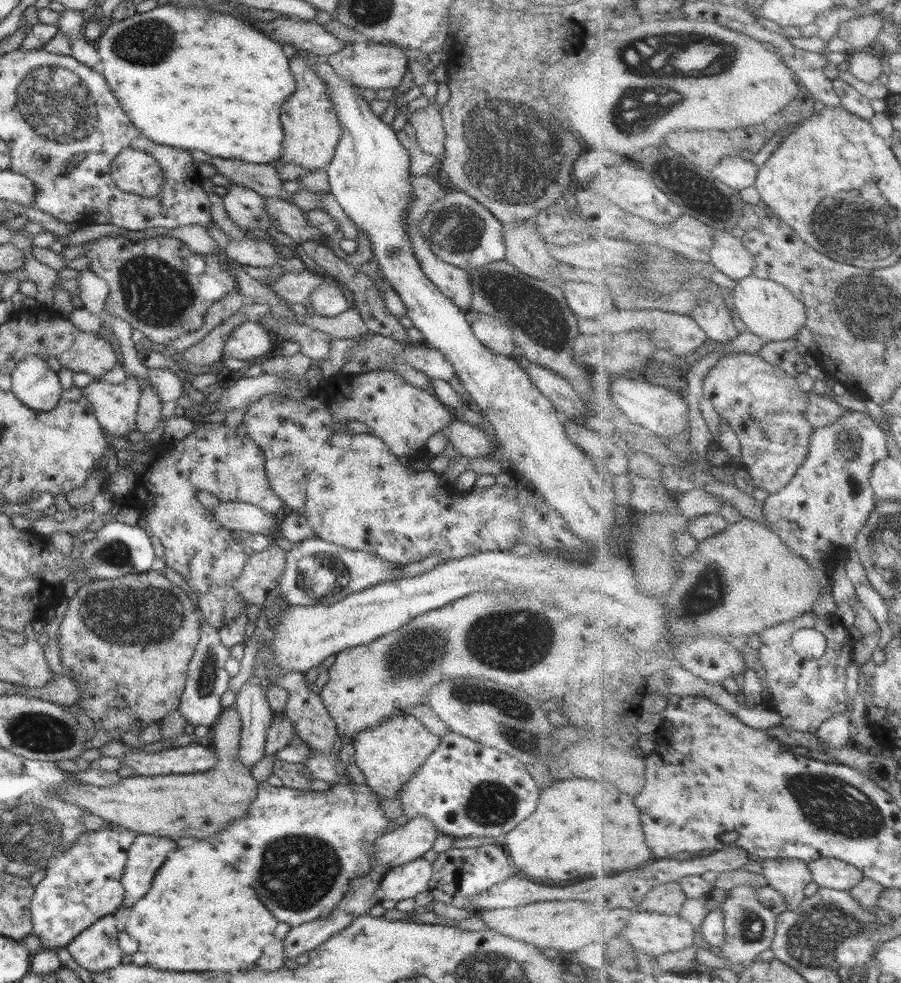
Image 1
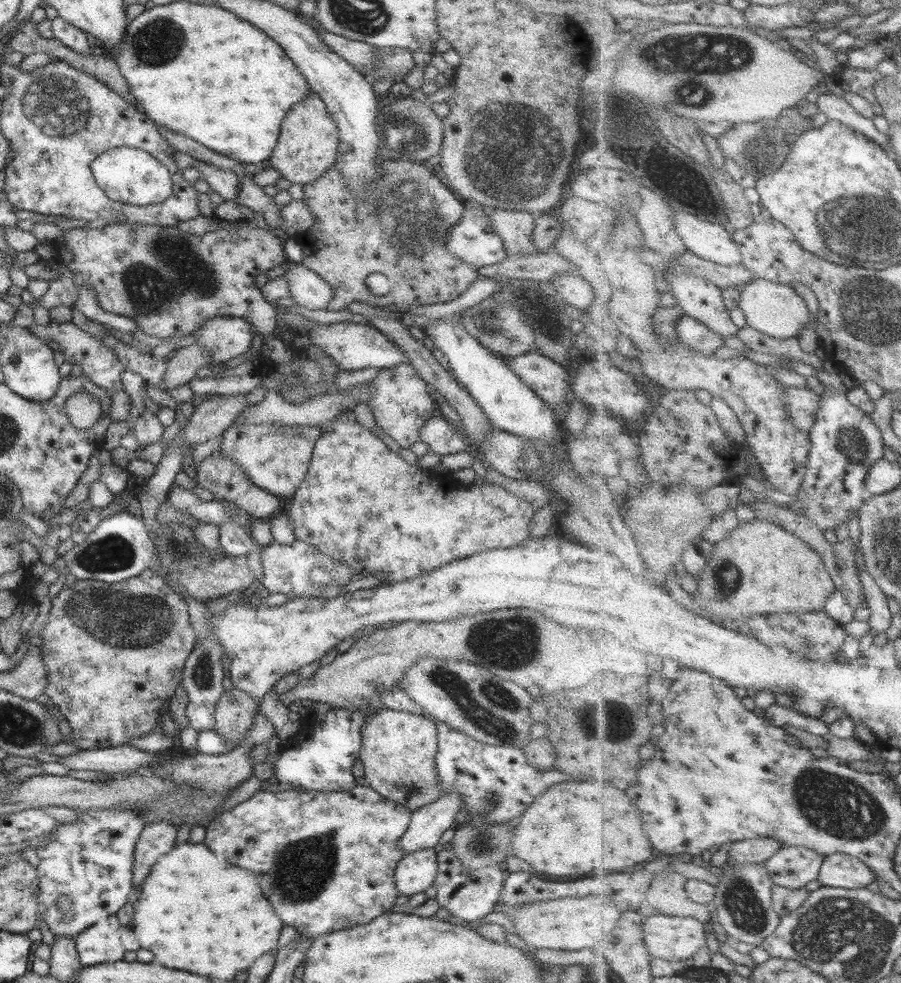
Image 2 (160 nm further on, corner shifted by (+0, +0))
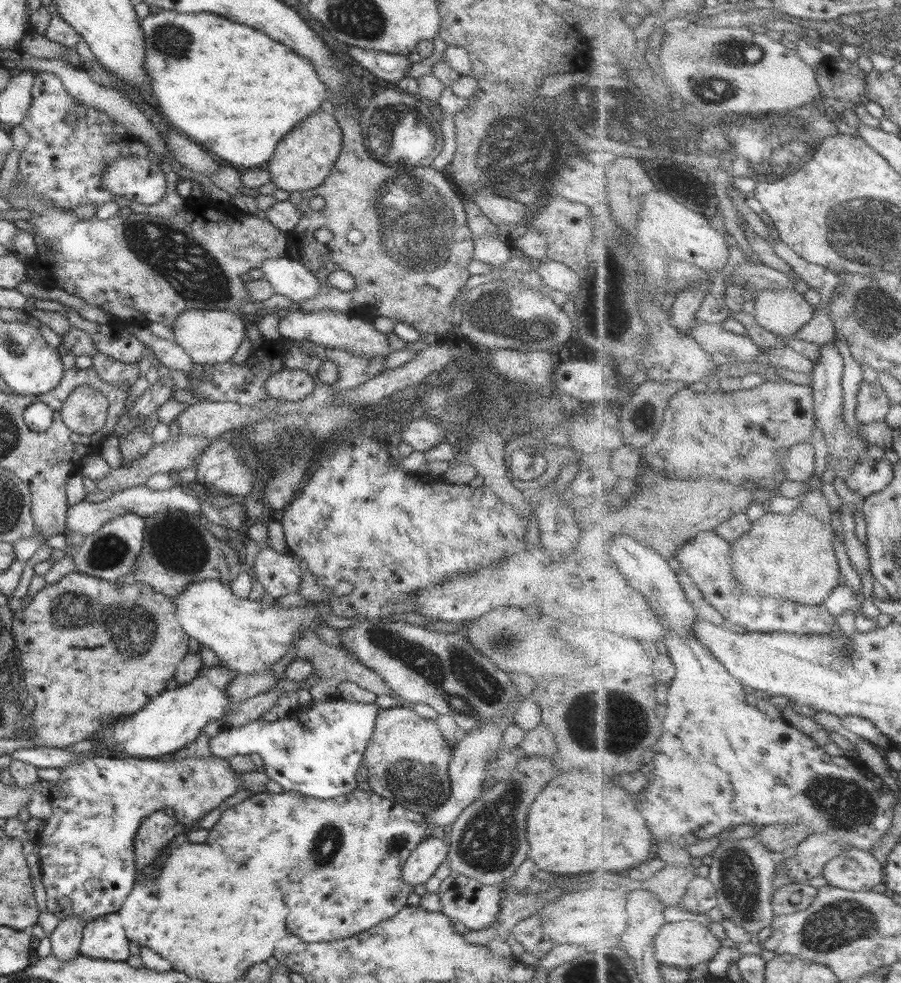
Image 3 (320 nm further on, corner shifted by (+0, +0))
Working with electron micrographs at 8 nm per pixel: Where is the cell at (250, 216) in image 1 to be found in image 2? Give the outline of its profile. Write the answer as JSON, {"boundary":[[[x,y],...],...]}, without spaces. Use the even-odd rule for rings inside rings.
{"boundary":[[[194,161],[194,168],[200,174],[202,174],[202,179],[208,182],[211,190],[218,192],[222,196],[223,200],[233,200],[238,202],[239,200],[239,178],[232,170],[220,170],[216,166],[210,166],[204,161]]]}

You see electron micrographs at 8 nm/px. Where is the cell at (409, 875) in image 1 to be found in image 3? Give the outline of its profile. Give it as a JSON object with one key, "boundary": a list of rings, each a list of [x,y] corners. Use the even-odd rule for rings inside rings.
{"boundary":[[[438,837],[424,840],[410,854],[408,861],[402,866],[402,882],[416,888],[424,885],[449,854],[449,845]]]}

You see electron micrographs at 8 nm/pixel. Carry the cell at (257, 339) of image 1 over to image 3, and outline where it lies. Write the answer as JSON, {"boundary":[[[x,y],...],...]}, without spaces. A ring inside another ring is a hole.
{"boundary":[[[185,310],[171,328],[175,341],[185,350],[193,364],[216,365],[231,361],[247,333],[249,319],[229,310]]]}

